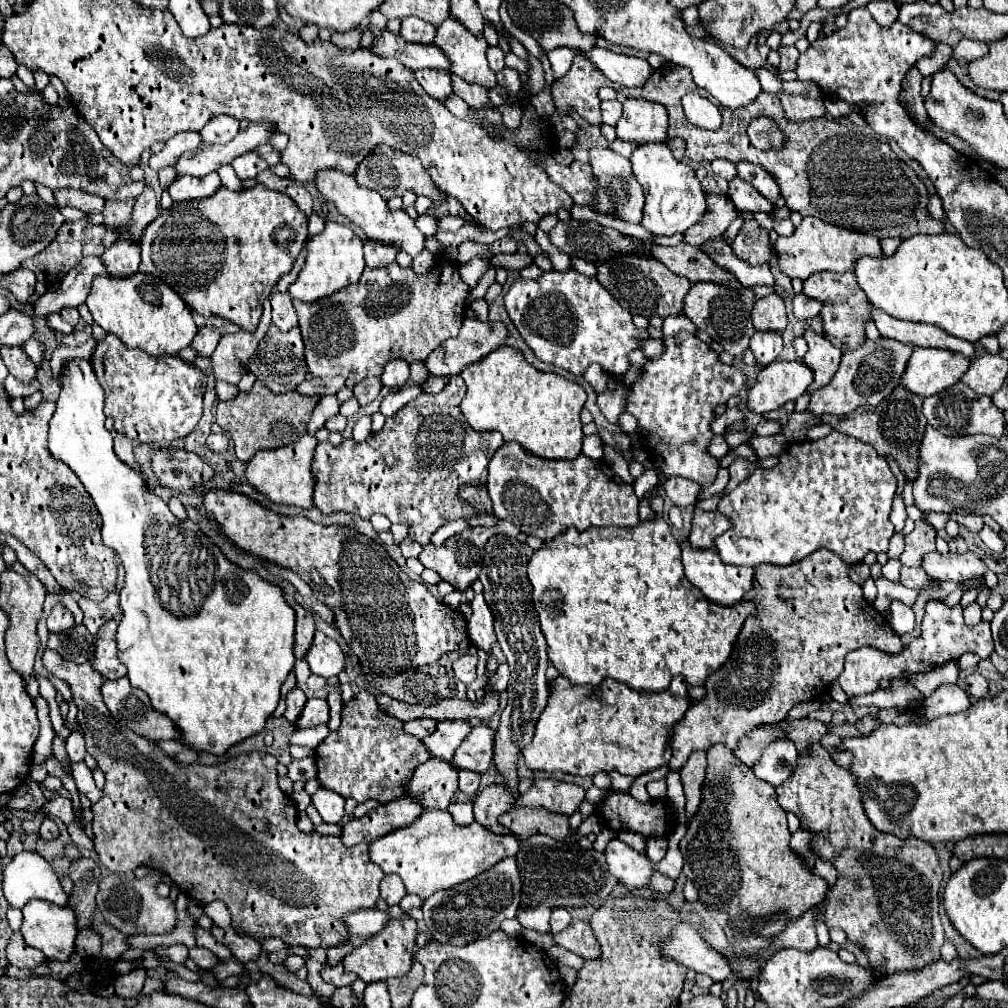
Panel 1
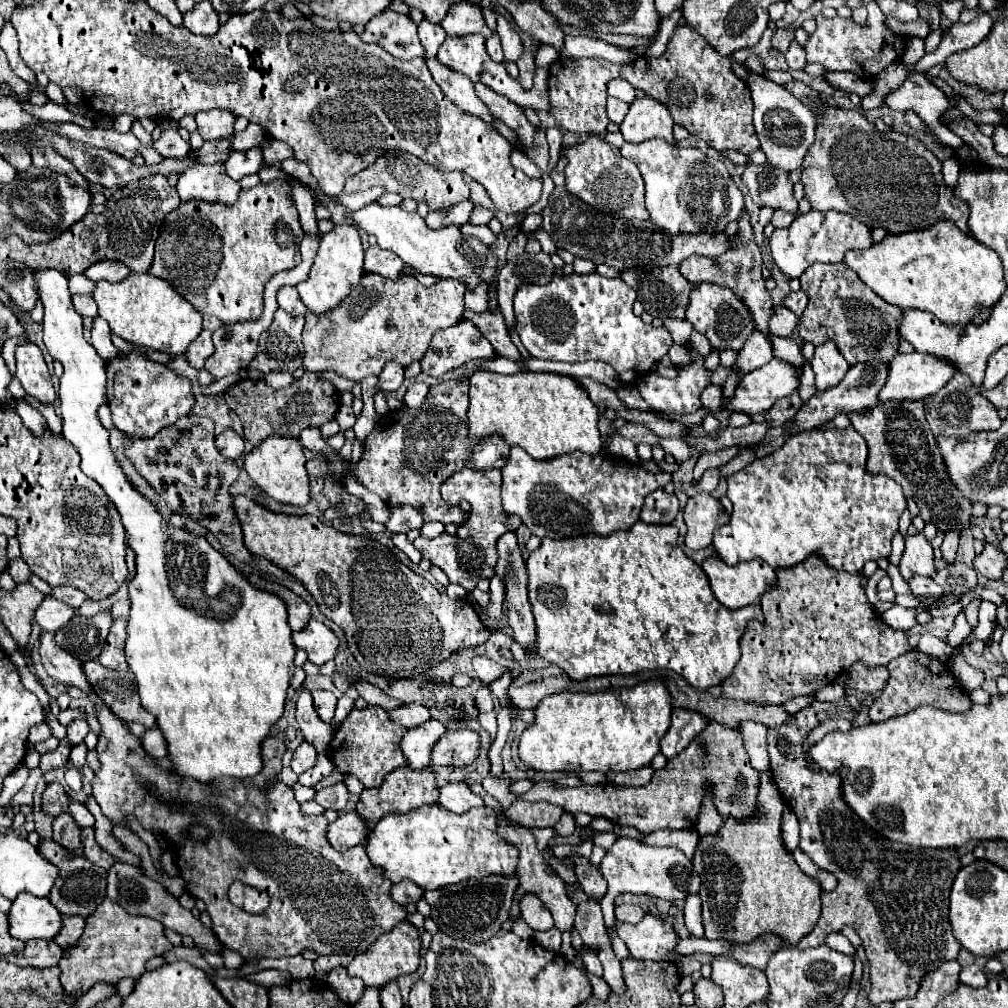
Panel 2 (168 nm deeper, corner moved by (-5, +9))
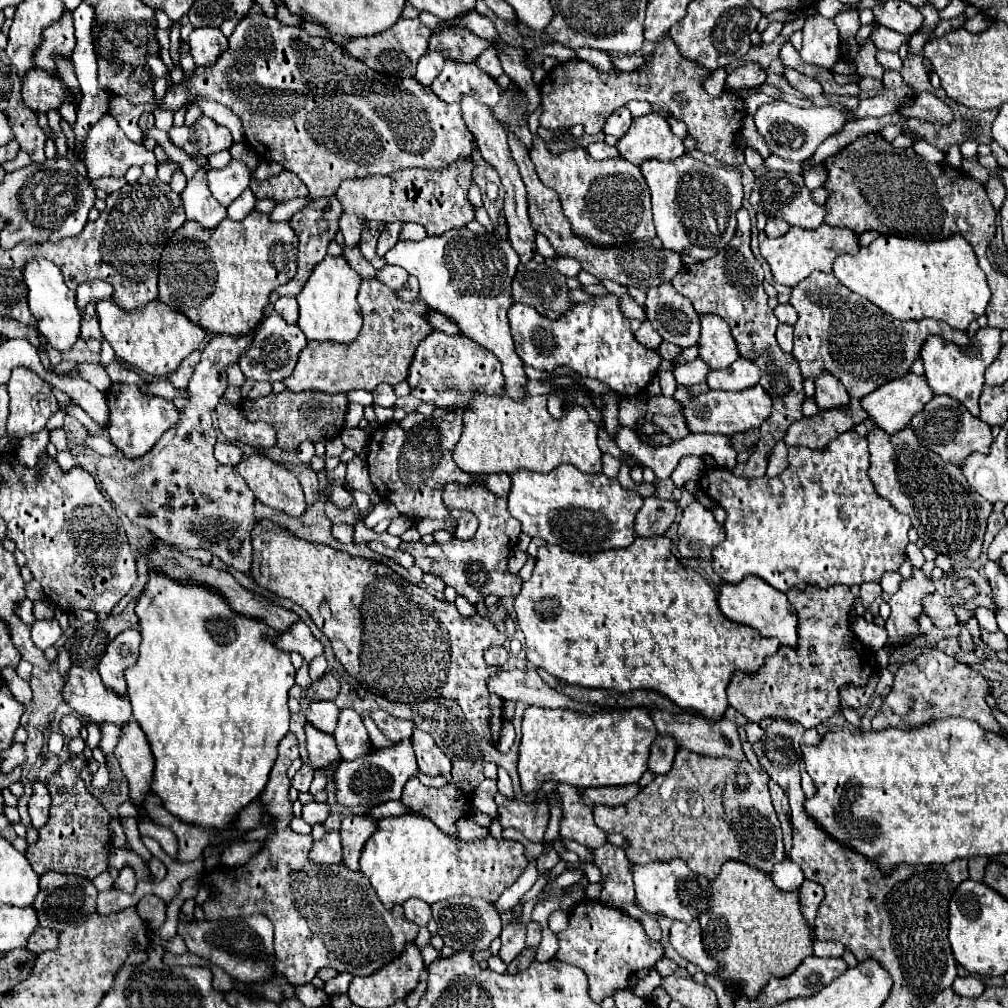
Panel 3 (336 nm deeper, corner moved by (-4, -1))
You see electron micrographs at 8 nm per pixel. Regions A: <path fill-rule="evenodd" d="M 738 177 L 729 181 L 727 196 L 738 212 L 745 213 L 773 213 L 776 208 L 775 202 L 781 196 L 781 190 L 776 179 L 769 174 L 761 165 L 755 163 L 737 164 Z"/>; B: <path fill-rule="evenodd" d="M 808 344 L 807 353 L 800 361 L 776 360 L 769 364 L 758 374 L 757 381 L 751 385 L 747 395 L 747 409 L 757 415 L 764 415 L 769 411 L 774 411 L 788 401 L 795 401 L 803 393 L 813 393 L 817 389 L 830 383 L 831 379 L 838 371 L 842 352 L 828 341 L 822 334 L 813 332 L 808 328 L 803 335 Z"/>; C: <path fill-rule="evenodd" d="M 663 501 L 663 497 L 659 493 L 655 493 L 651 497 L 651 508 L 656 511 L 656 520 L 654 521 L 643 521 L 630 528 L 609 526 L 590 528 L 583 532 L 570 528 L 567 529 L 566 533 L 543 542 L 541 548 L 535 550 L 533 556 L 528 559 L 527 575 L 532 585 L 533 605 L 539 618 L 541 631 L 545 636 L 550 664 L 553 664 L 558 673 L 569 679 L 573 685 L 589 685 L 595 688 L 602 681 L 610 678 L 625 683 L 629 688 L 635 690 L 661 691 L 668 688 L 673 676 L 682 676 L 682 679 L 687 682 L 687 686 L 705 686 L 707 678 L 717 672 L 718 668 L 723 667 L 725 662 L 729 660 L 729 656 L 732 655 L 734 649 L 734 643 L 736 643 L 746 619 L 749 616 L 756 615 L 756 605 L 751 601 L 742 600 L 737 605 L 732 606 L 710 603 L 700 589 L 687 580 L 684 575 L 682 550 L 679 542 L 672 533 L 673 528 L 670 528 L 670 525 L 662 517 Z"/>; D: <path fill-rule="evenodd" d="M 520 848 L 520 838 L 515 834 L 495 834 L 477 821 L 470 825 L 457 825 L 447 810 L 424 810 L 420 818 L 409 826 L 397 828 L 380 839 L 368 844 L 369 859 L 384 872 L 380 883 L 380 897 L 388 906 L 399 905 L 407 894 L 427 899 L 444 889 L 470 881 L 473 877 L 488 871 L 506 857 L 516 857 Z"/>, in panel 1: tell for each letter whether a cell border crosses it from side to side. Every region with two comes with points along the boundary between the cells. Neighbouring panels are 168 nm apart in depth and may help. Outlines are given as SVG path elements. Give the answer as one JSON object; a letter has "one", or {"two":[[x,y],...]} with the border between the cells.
{"A":{"two":[[738,177],[747,181],[761,194],[774,202]]},"B":{"two":[[802,361],[812,373],[812,381],[807,387],[808,391]]},"C":"one","D":{"two":[[384,874],[396,874],[408,893]]}}

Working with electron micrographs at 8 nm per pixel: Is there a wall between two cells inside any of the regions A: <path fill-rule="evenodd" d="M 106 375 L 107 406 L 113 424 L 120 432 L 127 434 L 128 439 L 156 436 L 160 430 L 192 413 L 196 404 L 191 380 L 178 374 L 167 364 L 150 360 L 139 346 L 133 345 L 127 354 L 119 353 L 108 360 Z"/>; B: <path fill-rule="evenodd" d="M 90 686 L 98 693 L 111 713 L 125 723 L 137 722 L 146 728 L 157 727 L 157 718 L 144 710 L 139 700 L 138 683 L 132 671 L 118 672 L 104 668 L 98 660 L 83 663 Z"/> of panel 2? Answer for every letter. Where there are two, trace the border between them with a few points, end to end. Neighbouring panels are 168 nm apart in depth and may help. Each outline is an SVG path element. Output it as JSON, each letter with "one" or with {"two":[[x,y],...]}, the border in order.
{"A":"one","B":"one"}

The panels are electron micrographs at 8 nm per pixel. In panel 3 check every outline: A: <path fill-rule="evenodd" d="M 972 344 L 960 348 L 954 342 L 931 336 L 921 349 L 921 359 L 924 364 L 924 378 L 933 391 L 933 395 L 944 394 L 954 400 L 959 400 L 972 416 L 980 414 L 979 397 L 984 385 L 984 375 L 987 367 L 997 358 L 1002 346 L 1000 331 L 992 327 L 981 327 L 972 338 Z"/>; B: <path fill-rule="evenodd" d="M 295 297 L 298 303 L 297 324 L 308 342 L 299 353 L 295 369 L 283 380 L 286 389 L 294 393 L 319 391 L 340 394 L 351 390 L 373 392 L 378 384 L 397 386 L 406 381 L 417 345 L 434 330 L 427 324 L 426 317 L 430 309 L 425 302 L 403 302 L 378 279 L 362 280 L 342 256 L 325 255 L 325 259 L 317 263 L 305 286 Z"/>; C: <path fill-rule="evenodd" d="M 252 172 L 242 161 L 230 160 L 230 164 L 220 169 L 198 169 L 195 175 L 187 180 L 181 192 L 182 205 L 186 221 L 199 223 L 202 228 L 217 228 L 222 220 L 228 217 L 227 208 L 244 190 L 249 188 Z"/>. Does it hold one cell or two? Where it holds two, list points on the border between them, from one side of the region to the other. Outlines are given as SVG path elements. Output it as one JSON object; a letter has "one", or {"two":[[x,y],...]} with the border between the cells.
{"A":"one","B":{"two":[[362,280],[357,290],[361,326],[356,337],[348,343],[308,341]]},"C":{"two":[[208,170],[204,176],[207,191],[225,209]]}}

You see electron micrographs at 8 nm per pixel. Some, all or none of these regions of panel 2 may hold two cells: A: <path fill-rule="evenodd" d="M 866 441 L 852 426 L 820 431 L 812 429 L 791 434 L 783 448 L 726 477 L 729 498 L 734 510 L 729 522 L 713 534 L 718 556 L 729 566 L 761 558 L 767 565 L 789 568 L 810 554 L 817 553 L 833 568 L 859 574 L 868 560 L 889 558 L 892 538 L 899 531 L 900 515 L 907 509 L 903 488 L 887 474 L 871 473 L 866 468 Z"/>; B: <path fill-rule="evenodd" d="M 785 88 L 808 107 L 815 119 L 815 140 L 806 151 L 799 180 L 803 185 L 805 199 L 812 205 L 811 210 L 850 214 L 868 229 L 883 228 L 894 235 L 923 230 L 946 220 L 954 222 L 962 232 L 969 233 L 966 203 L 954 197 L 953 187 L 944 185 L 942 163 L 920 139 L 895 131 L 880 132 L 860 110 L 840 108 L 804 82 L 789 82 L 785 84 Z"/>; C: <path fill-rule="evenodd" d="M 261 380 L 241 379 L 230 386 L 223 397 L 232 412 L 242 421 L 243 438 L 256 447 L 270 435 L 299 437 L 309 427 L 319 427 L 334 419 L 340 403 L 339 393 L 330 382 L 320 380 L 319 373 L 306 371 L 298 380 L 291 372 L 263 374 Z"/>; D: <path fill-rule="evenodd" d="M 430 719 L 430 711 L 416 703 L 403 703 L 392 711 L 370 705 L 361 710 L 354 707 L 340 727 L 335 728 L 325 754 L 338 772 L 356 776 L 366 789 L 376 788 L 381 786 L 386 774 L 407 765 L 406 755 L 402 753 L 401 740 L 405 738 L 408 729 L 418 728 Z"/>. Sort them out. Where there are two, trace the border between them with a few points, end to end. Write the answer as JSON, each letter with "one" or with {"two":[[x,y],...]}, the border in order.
{"A":"one","B":"one","C":{"two":[[262,379],[275,388],[287,386],[295,380]]},"D":{"two":[[389,711],[389,717],[407,729]]}}

